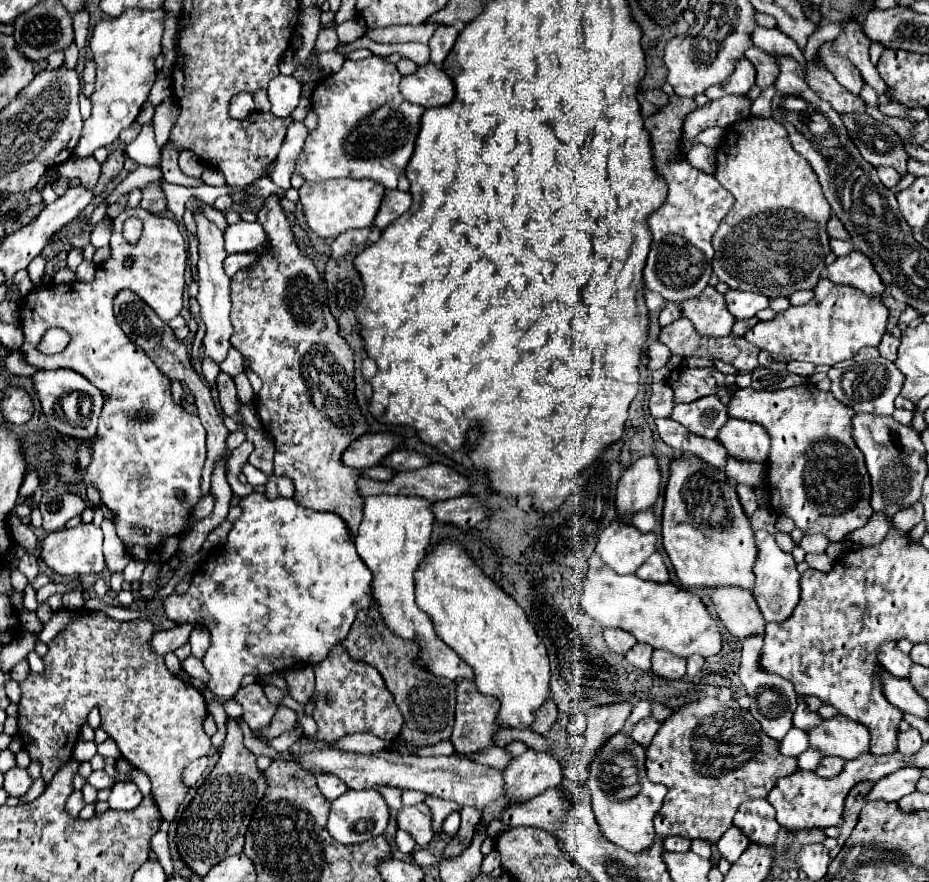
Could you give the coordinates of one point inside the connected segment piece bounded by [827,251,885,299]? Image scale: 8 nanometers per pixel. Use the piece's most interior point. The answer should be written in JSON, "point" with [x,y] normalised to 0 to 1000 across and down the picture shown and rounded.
{"point":[921,306]}

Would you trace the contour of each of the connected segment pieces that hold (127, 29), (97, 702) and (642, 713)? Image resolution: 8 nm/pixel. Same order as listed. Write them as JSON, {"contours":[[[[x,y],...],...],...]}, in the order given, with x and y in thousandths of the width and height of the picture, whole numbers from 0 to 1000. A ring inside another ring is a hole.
{"contours":[[[[137,10],[126,22],[109,24],[100,33],[96,53],[100,58],[104,87],[100,105],[100,128],[91,137],[89,153],[81,167],[85,180],[100,176],[102,169],[113,167],[126,158],[126,153],[147,135],[154,115],[158,112],[158,101],[167,94],[169,78],[167,65],[173,60],[173,37],[175,37],[178,12],[152,12]]],[[[111,695],[87,697],[81,706],[76,706],[74,711],[70,711],[57,727],[53,727],[53,738],[51,738],[51,743],[46,745],[46,749],[48,749],[48,763],[46,763],[46,765],[33,763],[33,768],[29,768],[29,772],[23,774],[23,786],[25,786],[25,790],[23,790],[23,795],[20,795],[20,833],[23,833],[23,840],[25,840],[25,845],[27,845],[29,854],[31,854],[31,858],[44,863],[44,867],[46,867],[44,881],[53,888],[55,881],[59,879],[59,874],[61,874],[66,867],[70,867],[70,863],[76,858],[76,851],[79,851],[79,847],[81,847],[81,842],[83,842],[85,824],[91,820],[91,813],[94,813],[96,804],[98,804],[98,802],[107,802],[107,806],[109,806],[109,827],[126,842],[130,856],[132,856],[143,870],[156,874],[156,876],[160,879],[160,883],[163,883],[163,901],[165,901],[165,906],[167,906],[167,910],[169,910],[169,915],[171,915],[175,929],[178,929],[178,931],[186,931],[188,924],[191,924],[193,913],[197,910],[199,901],[203,899],[203,892],[197,888],[197,872],[199,872],[208,861],[214,861],[214,858],[219,858],[219,856],[225,854],[225,849],[227,849],[227,838],[225,838],[225,836],[221,833],[221,829],[219,829],[219,815],[221,815],[221,811],[223,811],[223,802],[221,802],[219,788],[216,788],[208,777],[203,777],[203,774],[191,770],[186,763],[182,763],[182,759],[178,756],[173,743],[167,743],[167,740],[160,738],[160,731],[158,731],[158,729],[160,729],[160,724],[163,724],[163,720],[165,720],[165,709],[163,709],[163,704],[158,704],[158,702],[124,704],[124,702],[113,700]]],[[[688,795],[684,802],[681,802],[681,808],[679,808],[679,815],[675,815],[675,820],[673,820],[673,824],[671,824],[671,829],[675,829],[675,831],[679,831],[679,824],[688,817],[688,815],[692,815],[692,813],[696,813],[696,811],[701,811],[701,802],[703,802],[703,797],[701,795]]]]}

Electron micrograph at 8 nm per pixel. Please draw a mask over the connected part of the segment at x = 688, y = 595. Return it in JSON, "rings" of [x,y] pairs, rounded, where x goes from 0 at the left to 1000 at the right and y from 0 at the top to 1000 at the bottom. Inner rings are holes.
{"rings":[[[643,627],[634,634],[634,647],[625,670],[625,687],[630,697],[647,711],[666,711],[679,718],[686,727],[699,729],[703,736],[716,736],[731,745],[742,745],[746,740],[763,745],[776,738],[774,709],[761,695],[752,675],[724,661],[692,659],[684,650],[664,652],[658,643],[649,641]]]}

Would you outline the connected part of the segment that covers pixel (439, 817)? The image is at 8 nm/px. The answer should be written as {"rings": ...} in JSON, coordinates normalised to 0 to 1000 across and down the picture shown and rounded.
{"rings":[[[460,904],[457,913],[462,913],[464,922],[466,922],[466,935],[468,935],[468,944],[475,944],[475,933],[477,929],[490,920],[490,917],[496,917],[494,913],[490,913],[488,908],[477,908],[477,906],[470,906],[470,904]]]}

